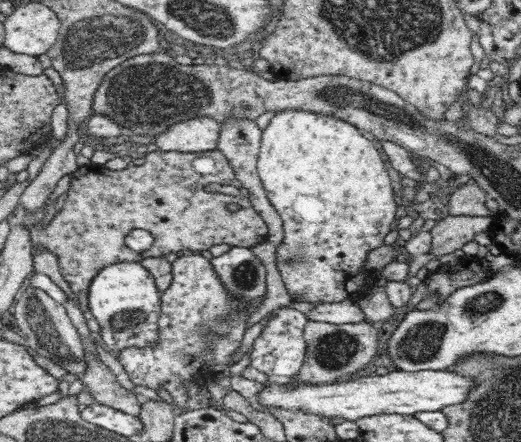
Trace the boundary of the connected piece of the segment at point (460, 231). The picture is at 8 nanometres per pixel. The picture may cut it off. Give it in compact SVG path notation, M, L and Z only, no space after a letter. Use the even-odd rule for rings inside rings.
M448 216L438 220L429 231L432 236L430 254L435 259L461 249L476 233L488 230L493 218L489 216Z

